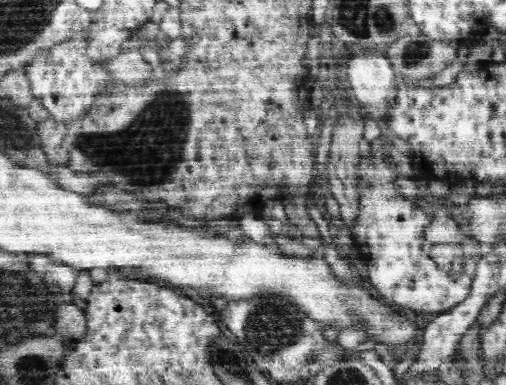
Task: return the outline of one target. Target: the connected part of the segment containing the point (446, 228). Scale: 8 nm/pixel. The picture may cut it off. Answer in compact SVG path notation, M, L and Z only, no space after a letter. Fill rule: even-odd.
M375 155L375 167L369 163L361 163L363 177L357 181L357 190L359 190L359 217L355 223L354 245L359 252L359 257L368 268L368 279L372 284L373 292L378 297L384 297L385 301L393 302L399 307L411 307L415 311L427 313L427 317L443 314L452 307L465 301L470 295L473 279L476 277L477 263L486 252L485 245L479 243L475 236L471 236L463 223L455 222L447 214L439 216L435 212L427 214L423 209L411 200L401 196L393 181L397 173L389 163L381 159L383 155ZM437 244L460 245L463 252L461 270L458 273L447 273L439 267L432 259L432 247Z

